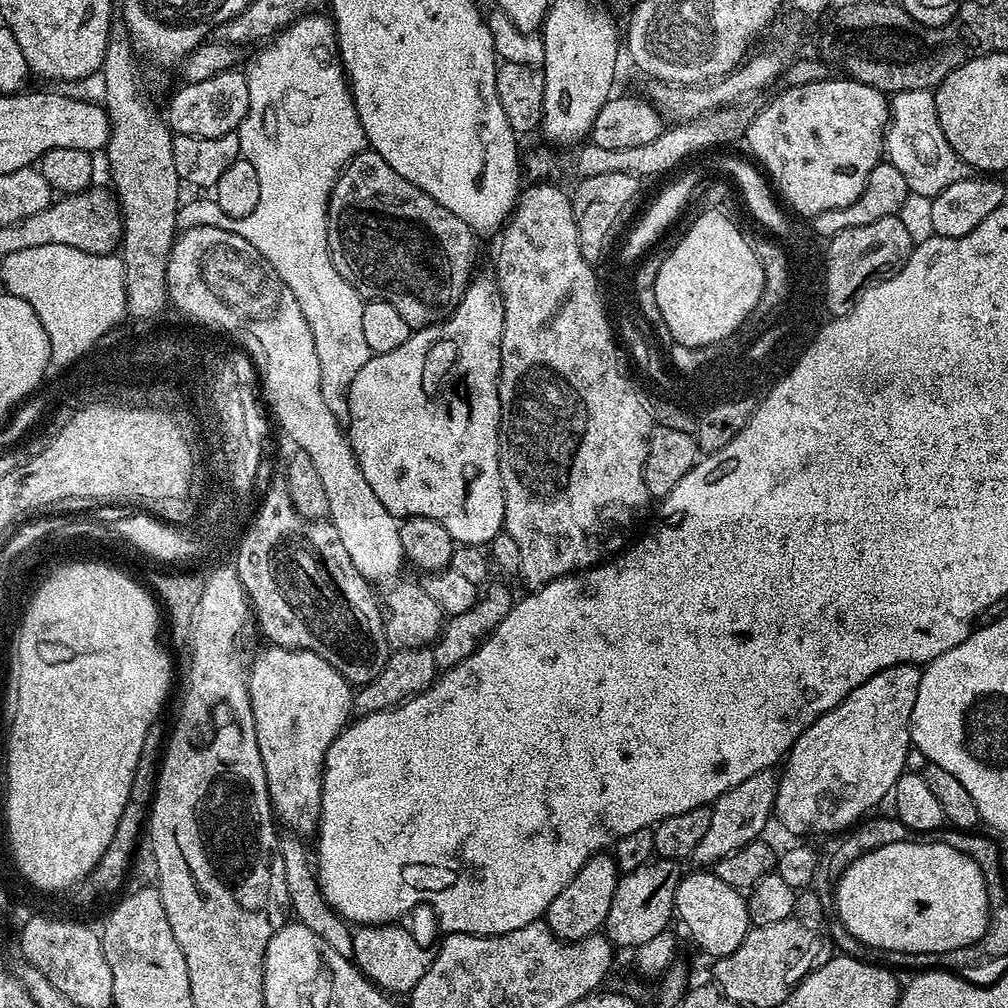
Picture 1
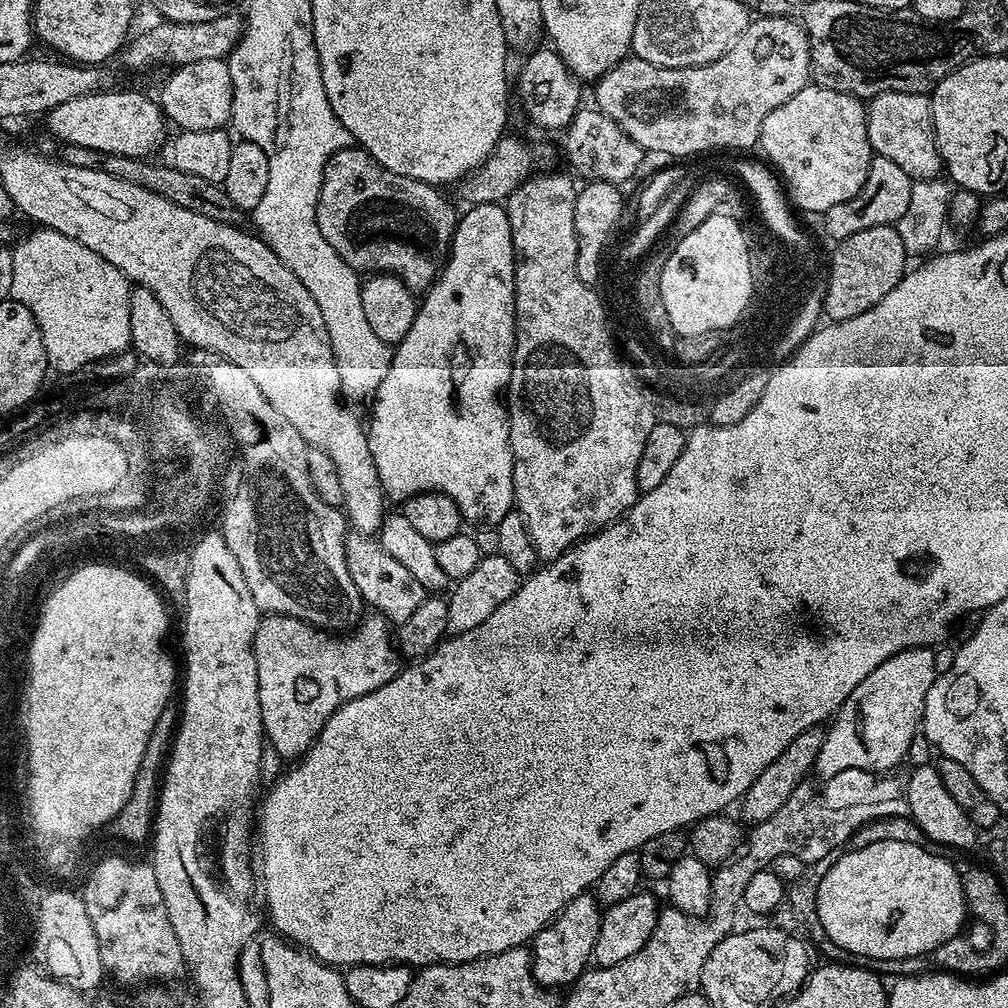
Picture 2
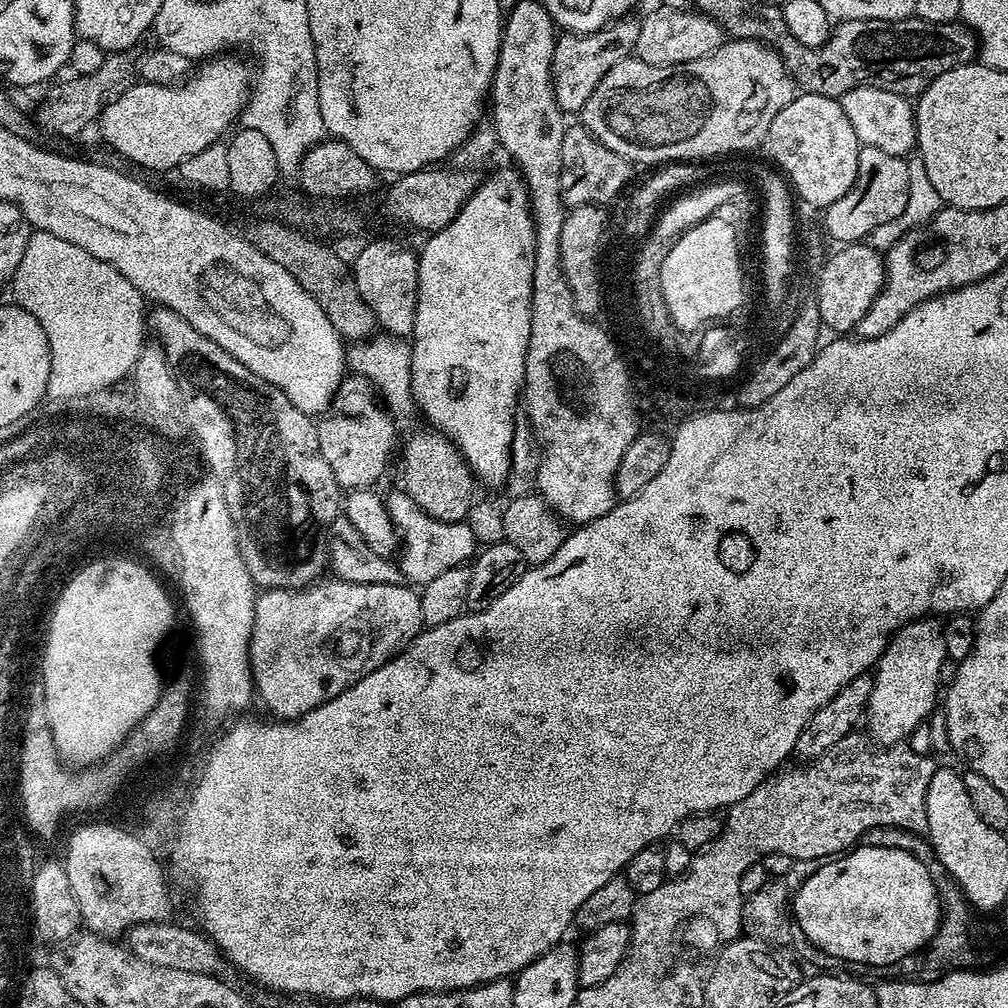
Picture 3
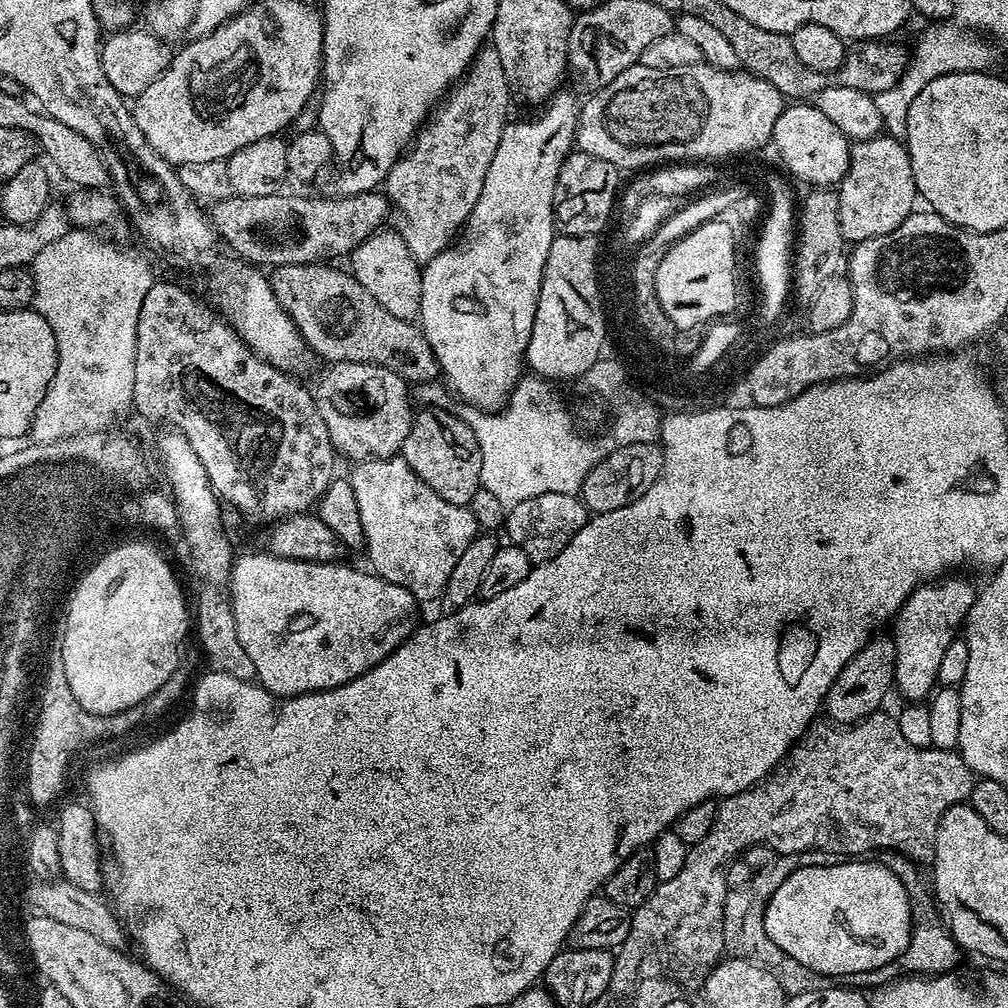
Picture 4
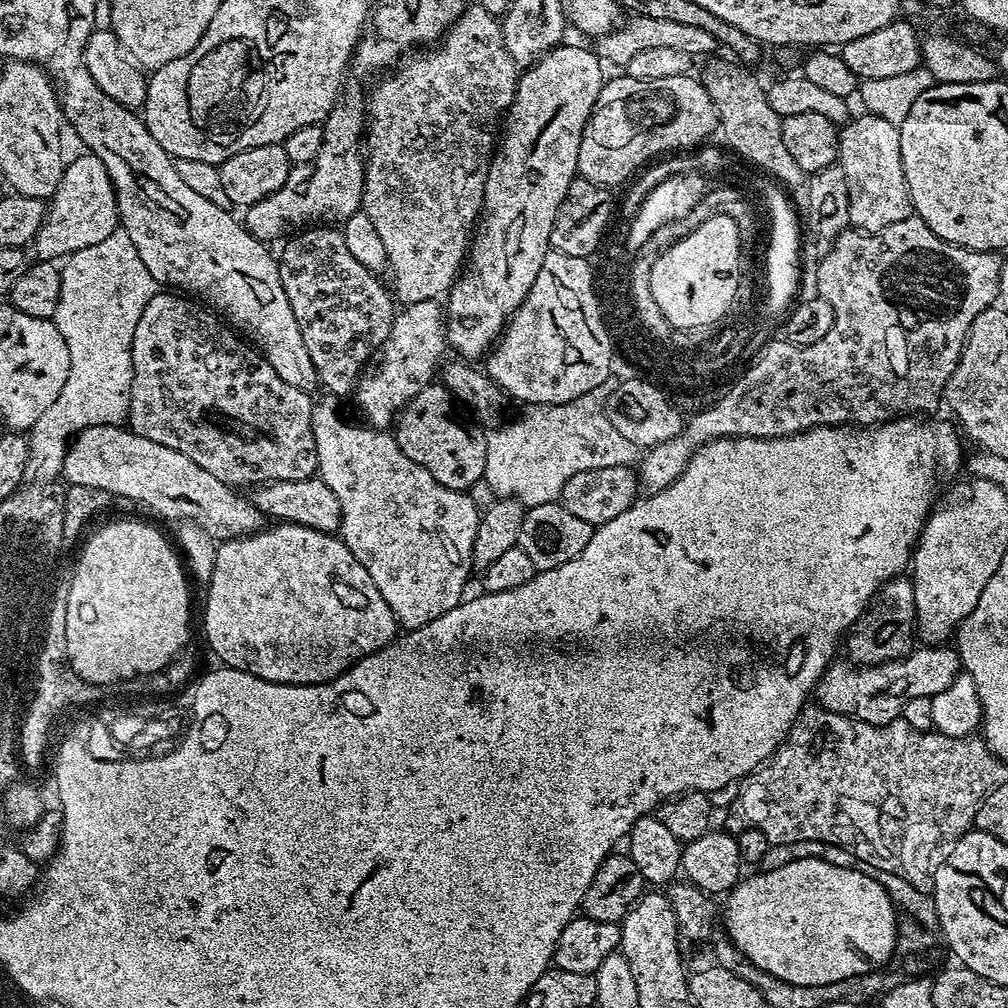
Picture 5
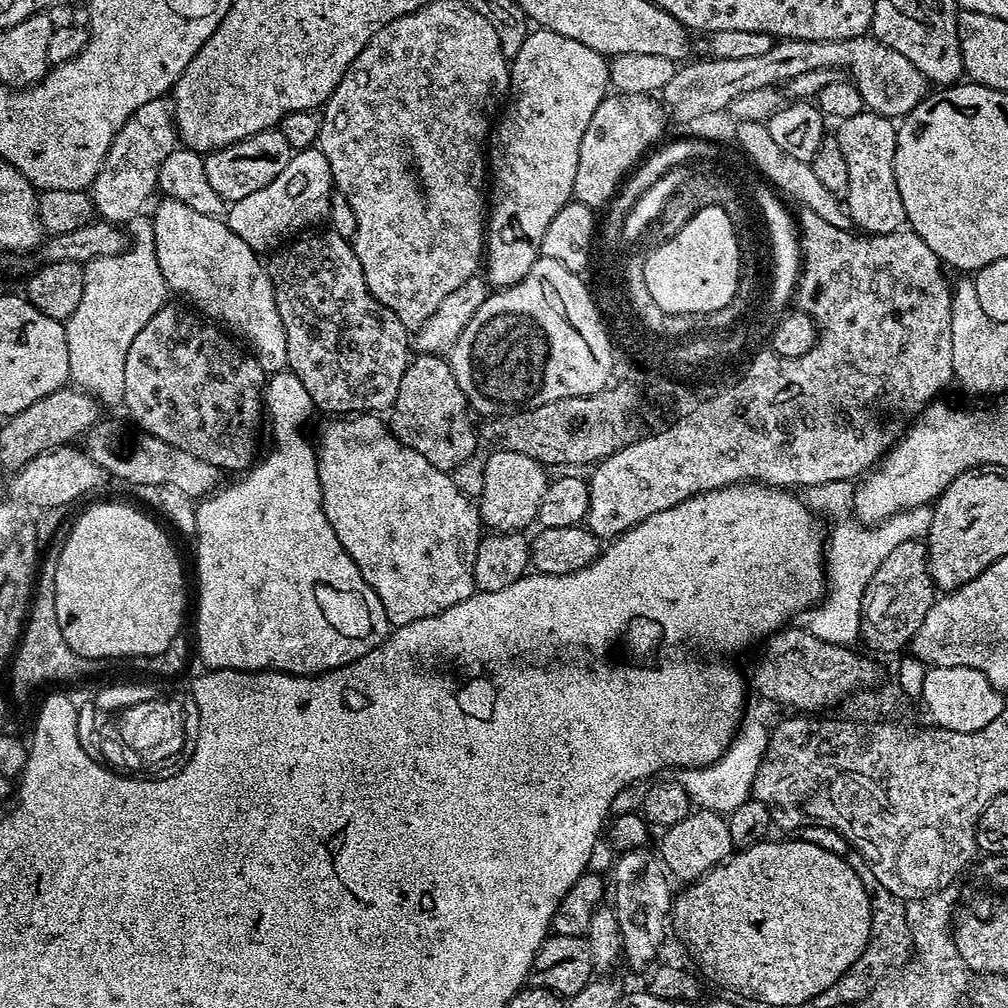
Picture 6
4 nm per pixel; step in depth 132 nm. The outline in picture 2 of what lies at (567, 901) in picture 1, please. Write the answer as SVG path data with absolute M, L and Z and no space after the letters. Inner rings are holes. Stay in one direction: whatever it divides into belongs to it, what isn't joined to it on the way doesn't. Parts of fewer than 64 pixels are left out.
M585 894L574 898L531 941L530 951L534 961L532 974L537 984L571 986L584 973L593 959L594 942L598 942L602 905L595 895ZM589 960L589 964L588 964Z

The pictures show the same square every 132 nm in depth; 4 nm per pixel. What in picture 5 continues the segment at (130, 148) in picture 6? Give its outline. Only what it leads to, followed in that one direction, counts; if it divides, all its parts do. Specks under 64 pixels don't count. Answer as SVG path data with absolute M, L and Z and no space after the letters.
M83 155L73 160L71 157L65 163L62 182L58 182L58 190L47 205L42 226L30 243L31 250L36 251L36 260L59 261L78 250L86 250L86 246L102 242L102 238L110 238L110 234L117 231L120 211L110 174L106 174L106 166L99 158Z

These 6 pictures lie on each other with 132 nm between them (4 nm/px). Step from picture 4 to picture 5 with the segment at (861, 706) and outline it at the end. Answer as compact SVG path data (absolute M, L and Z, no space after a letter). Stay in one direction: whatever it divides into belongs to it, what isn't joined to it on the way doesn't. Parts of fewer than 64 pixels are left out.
M911 579L889 580L876 594L875 600L852 625L846 636L846 645L852 651L851 663L861 666L886 664L907 656L914 644L916 611L914 610L914 586Z

